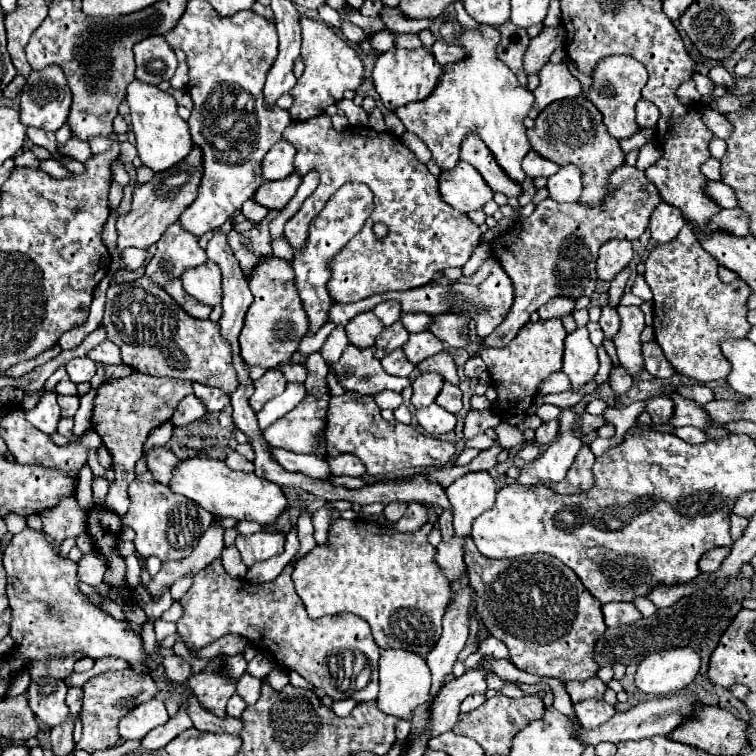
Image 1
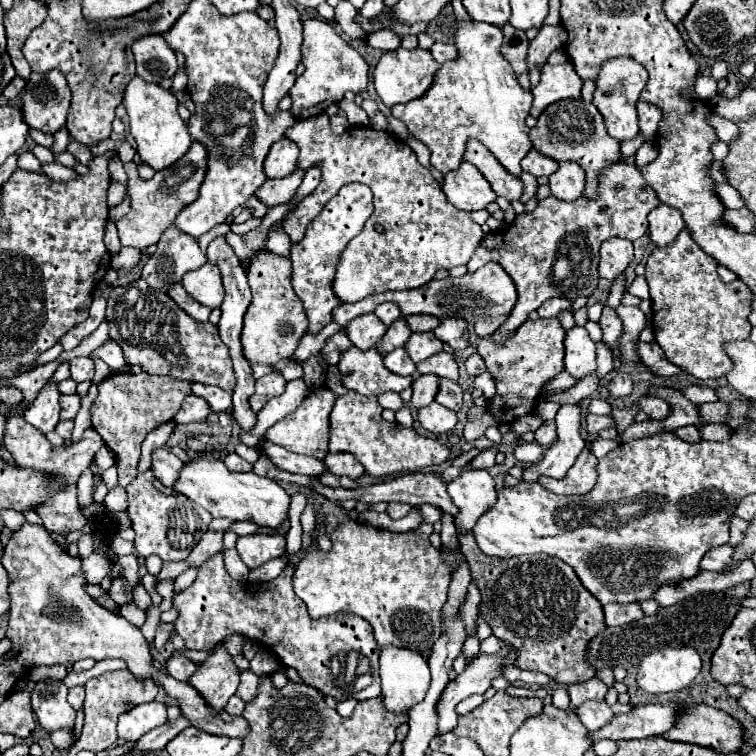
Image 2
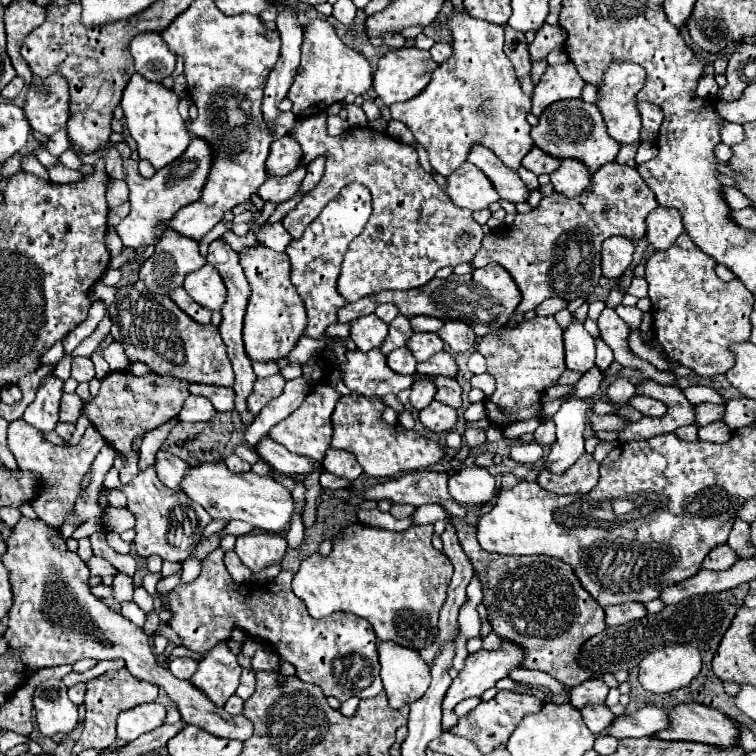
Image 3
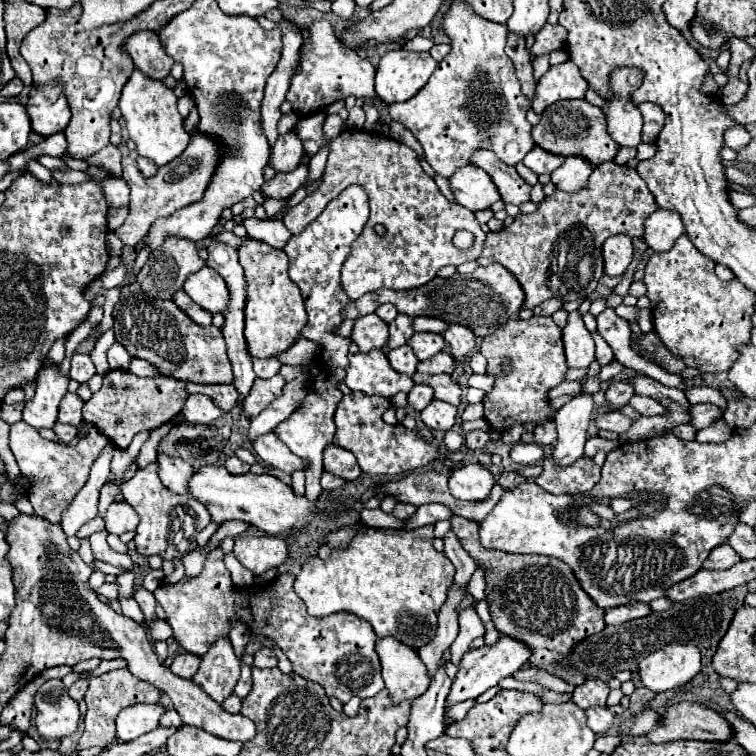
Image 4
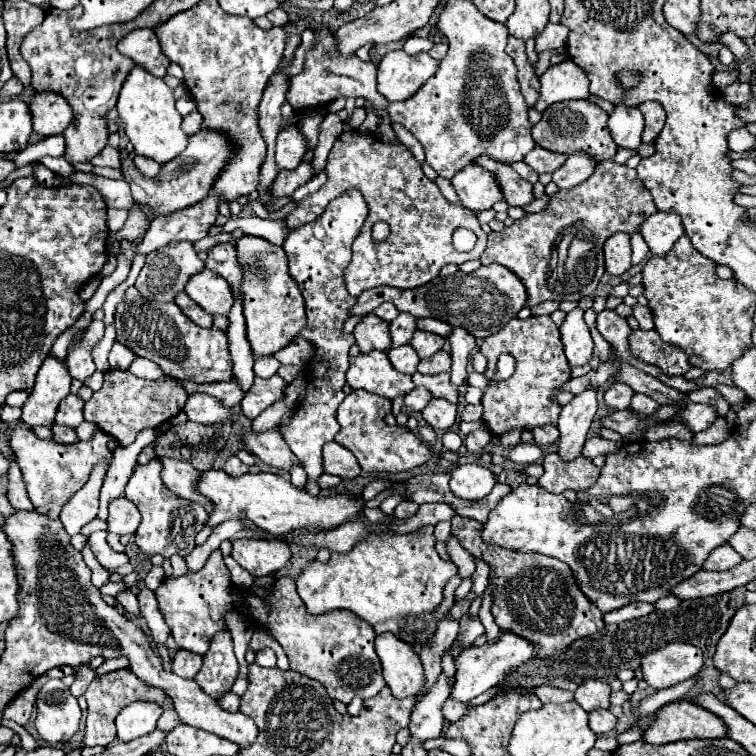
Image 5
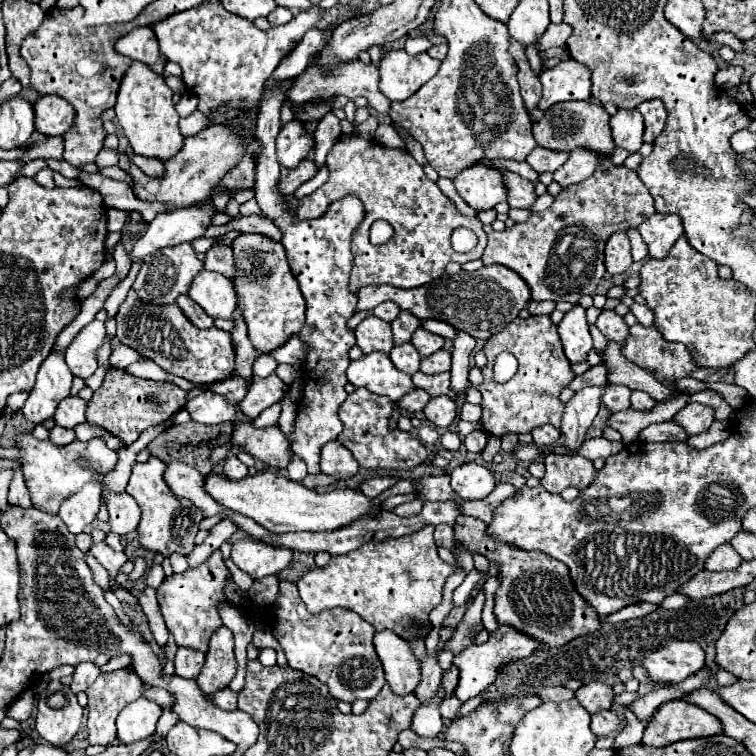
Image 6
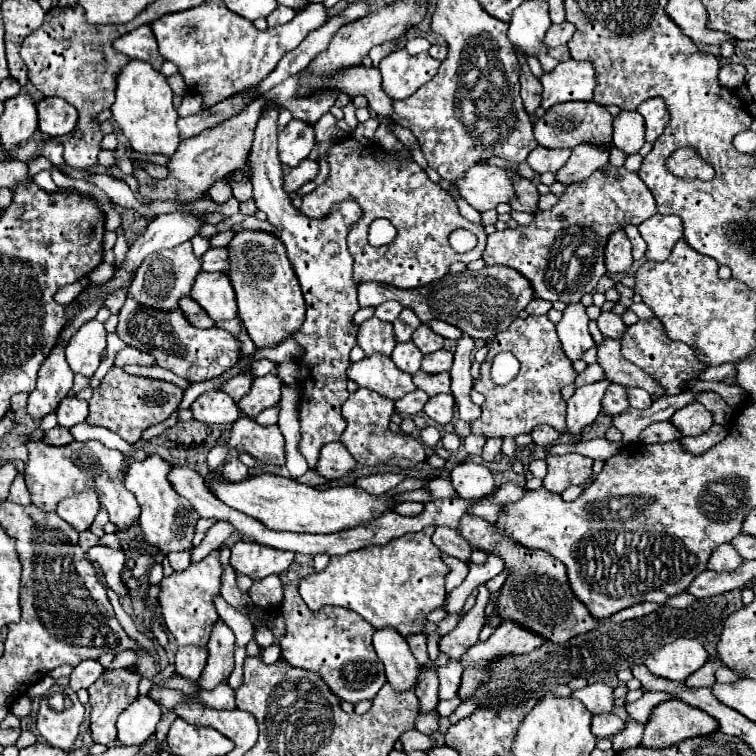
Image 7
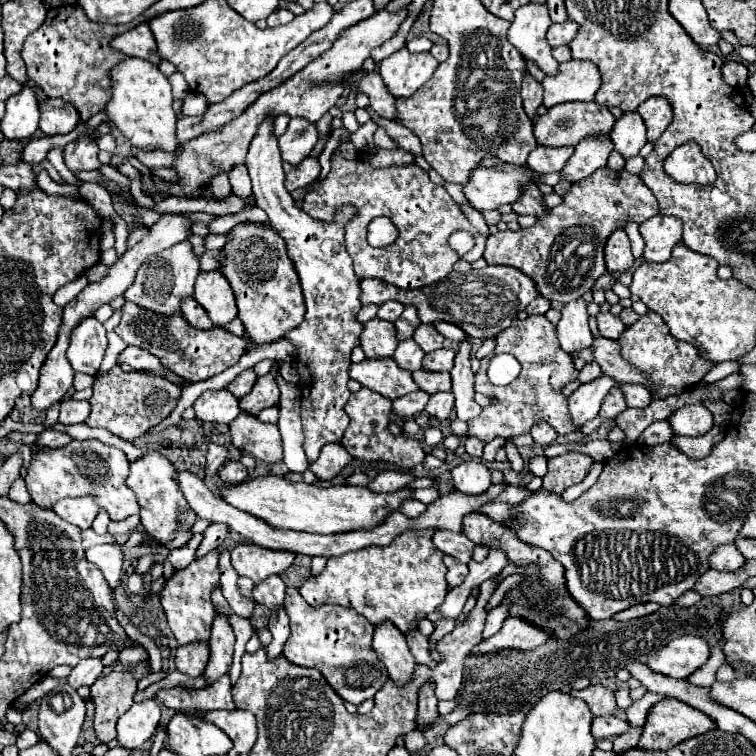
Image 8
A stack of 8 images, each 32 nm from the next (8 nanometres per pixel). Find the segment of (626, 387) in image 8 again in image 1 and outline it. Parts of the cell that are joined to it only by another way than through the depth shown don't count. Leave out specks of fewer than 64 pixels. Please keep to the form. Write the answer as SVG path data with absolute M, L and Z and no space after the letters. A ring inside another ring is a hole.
M666 396L648 398L648 400L644 400L644 404L646 404L644 410L650 414L650 418L652 418L654 424L666 424L668 418L672 416L672 412L674 412L672 400L668 400Z

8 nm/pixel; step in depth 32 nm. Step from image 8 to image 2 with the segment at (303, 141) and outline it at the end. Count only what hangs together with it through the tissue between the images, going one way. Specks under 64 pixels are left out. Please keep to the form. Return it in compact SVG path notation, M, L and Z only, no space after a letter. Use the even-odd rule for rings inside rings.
M282 138L282 140L274 142L264 160L266 176L268 178L284 178L284 176L292 174L296 170L298 154L300 154L300 150L292 140Z

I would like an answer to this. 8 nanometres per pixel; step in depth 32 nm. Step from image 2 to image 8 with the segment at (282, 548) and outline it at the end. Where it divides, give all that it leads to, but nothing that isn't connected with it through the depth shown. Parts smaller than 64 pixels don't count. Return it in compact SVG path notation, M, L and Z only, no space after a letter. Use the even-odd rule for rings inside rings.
M238 544L232 550L232 566L240 576L250 578L254 584L260 584L272 574L282 574L294 562L294 558L296 554L264 550L252 544Z

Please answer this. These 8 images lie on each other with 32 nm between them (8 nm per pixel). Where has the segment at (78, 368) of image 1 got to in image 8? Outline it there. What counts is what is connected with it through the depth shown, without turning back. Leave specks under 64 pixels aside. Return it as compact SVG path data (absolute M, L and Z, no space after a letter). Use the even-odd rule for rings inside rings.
M84 320L76 328L76 334L72 334L68 360L72 362L72 368L76 372L86 372L94 376L102 364L106 346L108 340L106 340L104 326L98 320Z

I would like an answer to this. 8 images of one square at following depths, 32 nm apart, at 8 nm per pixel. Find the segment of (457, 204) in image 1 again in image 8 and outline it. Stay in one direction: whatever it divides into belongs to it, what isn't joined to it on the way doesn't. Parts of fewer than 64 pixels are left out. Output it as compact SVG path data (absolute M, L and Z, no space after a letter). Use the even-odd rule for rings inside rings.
M478 166L478 170L472 170L468 184L464 184L464 194L472 208L486 212L496 210L502 204L514 204L524 194L524 188L536 180L540 180L540 174L536 174L528 166Z

